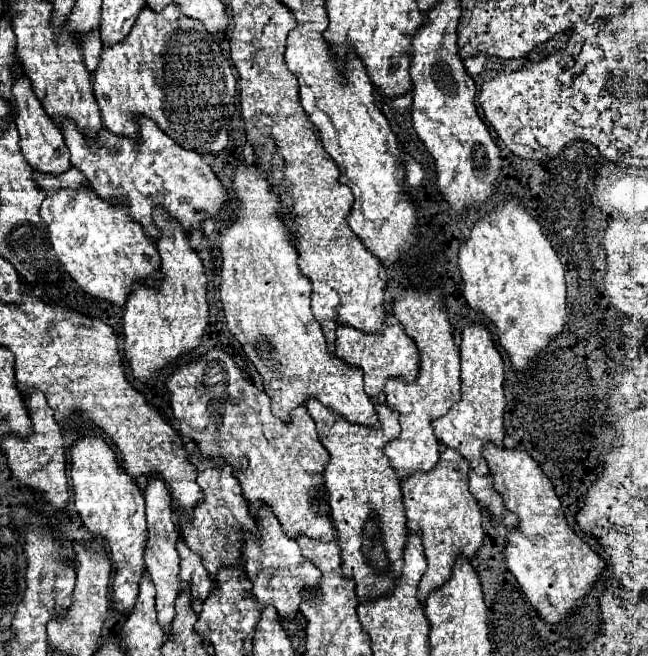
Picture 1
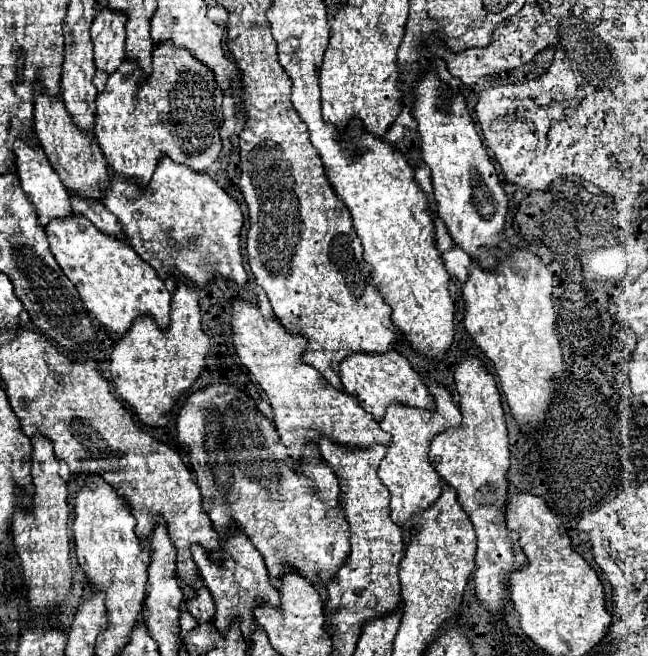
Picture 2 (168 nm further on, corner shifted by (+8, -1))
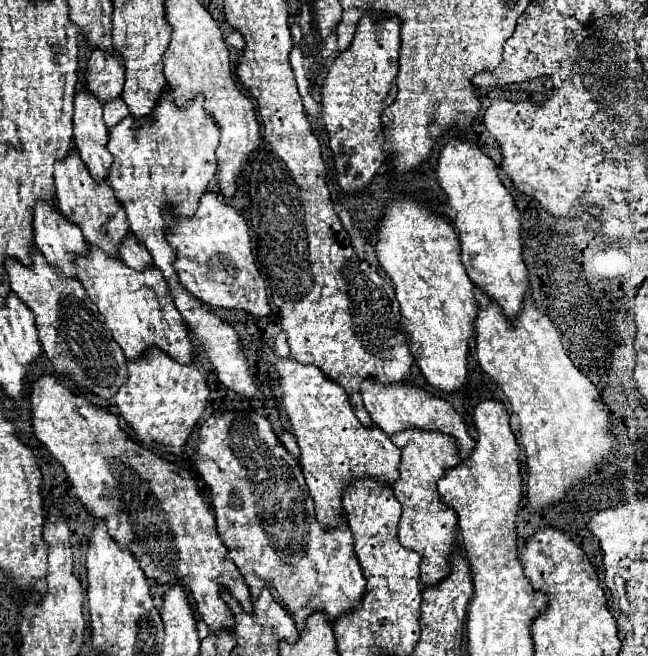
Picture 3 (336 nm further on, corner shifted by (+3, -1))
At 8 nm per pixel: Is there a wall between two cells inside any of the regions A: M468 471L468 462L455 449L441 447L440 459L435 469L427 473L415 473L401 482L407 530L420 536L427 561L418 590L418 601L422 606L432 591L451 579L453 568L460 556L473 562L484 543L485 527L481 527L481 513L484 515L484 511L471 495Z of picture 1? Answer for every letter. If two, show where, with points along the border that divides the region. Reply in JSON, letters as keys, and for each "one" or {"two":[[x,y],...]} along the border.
{"A":"one"}

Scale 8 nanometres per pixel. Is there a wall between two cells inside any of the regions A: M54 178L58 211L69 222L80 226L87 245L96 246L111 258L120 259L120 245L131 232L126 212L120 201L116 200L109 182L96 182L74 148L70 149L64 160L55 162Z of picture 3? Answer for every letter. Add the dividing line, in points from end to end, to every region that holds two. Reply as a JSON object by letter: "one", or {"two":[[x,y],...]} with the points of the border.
{"A":"one"}

